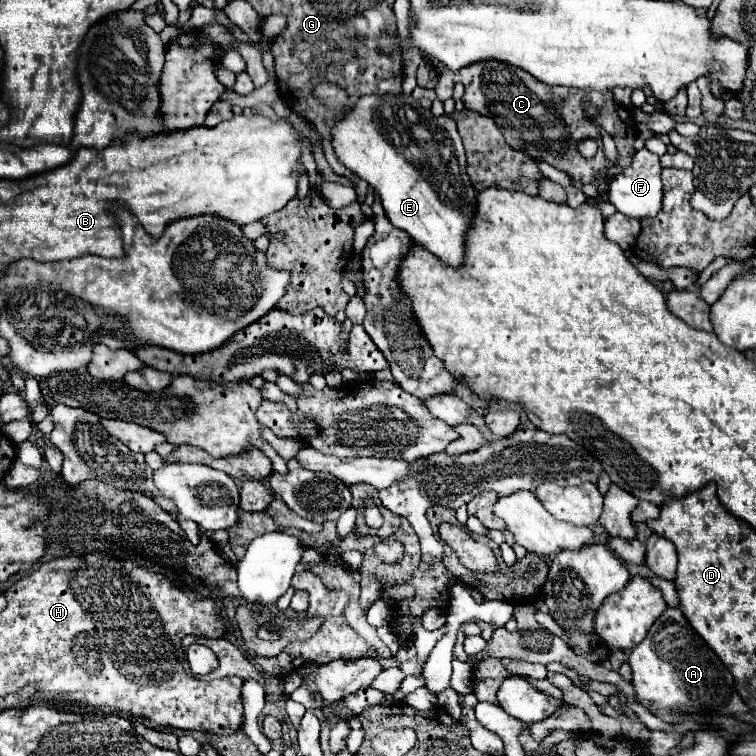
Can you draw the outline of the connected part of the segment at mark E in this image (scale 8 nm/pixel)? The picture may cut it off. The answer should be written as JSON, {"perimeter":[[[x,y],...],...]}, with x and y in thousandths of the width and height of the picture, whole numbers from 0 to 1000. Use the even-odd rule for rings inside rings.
{"perimeter":[[[483,126],[462,149],[443,157],[438,168],[438,189],[448,216],[483,237],[501,255],[507,276],[522,300],[538,306],[552,324],[562,327],[597,353],[607,353],[612,348],[615,306],[628,287],[631,255],[620,239],[615,197],[597,155],[573,155],[546,128]]]}

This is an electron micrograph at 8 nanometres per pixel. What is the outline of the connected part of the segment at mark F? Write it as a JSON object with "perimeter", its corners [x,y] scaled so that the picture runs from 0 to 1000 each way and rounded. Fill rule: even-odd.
{"perimeter":[[[848,197],[837,205],[837,213],[832,221],[827,221],[819,231],[811,234],[806,242],[806,266],[813,271],[813,276],[829,287],[866,287],[872,282],[874,266],[877,266],[877,245],[874,245],[874,218],[872,208],[856,197]]]}

